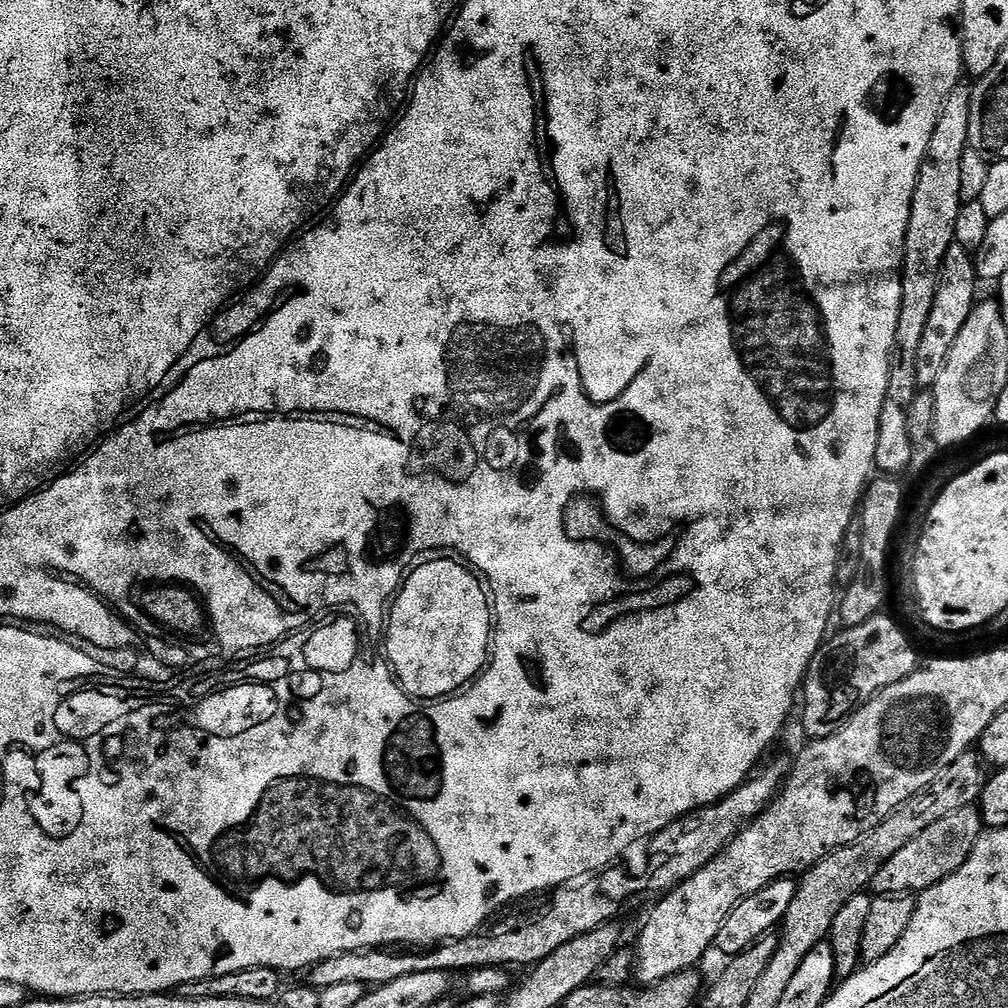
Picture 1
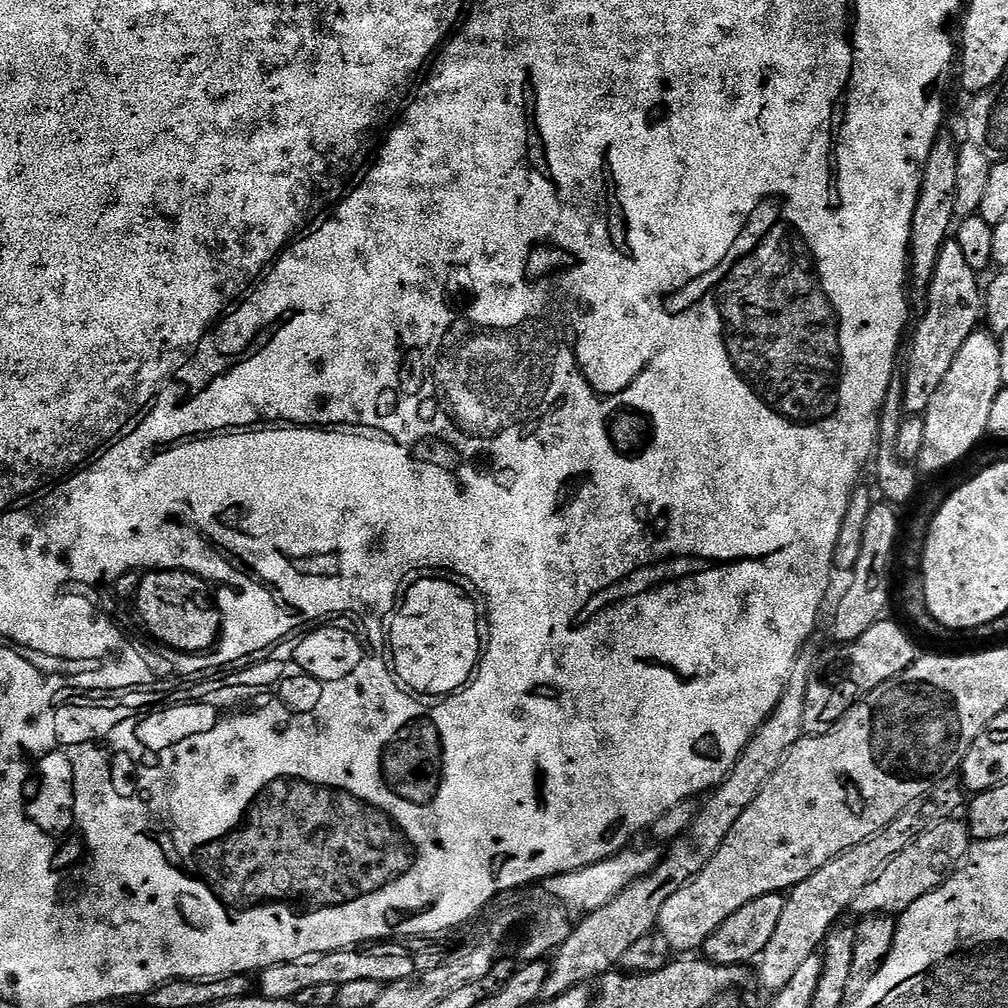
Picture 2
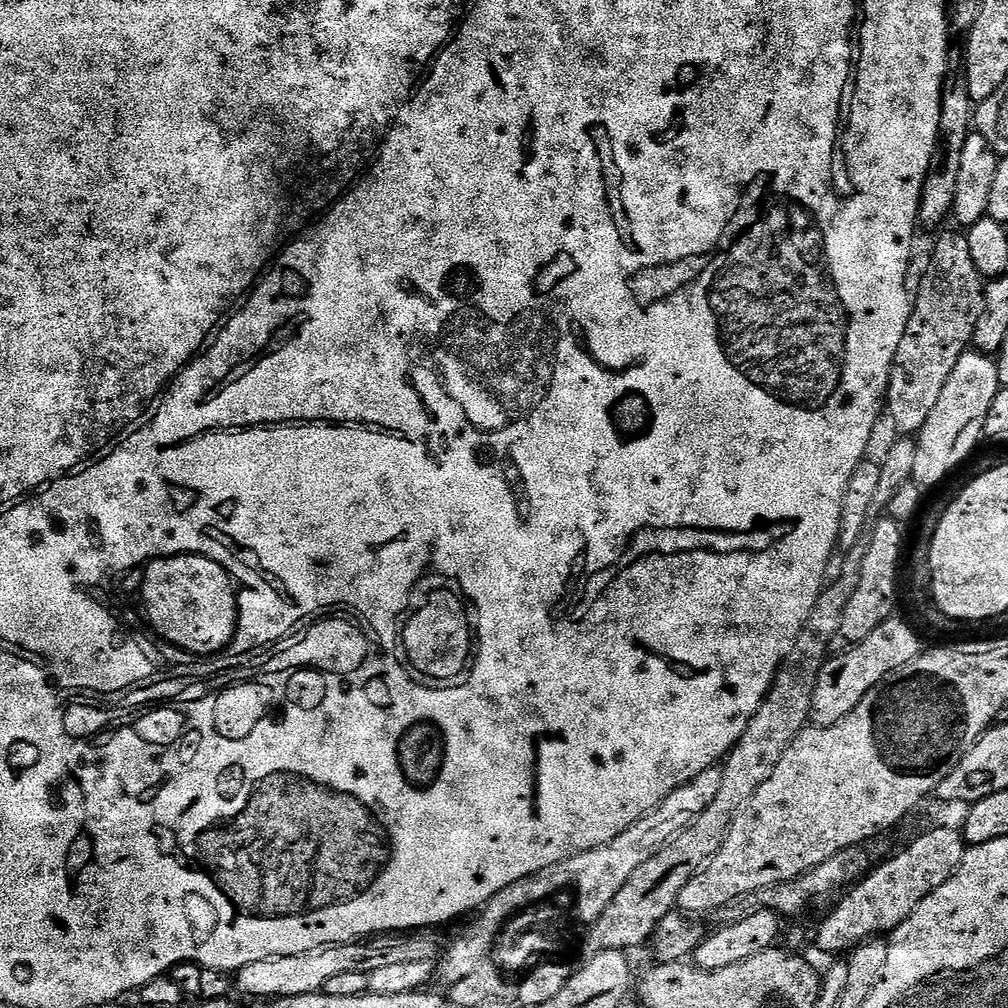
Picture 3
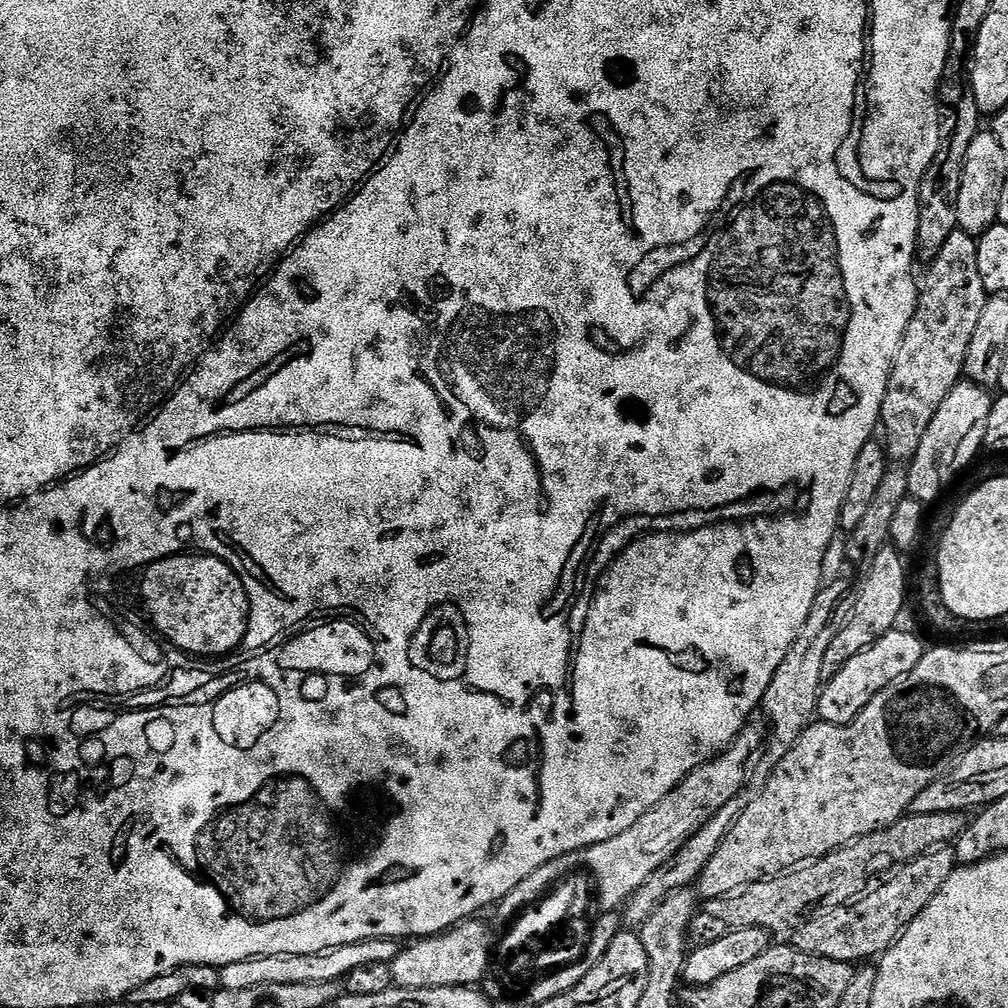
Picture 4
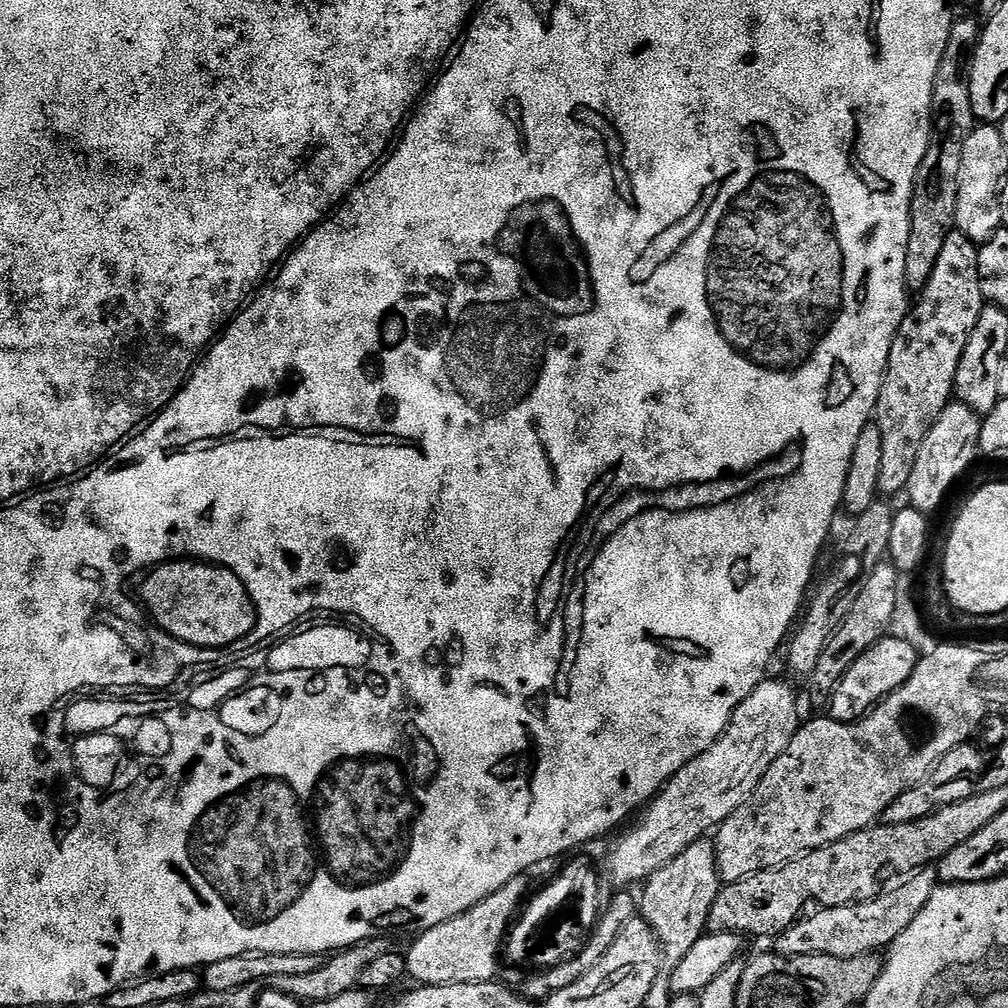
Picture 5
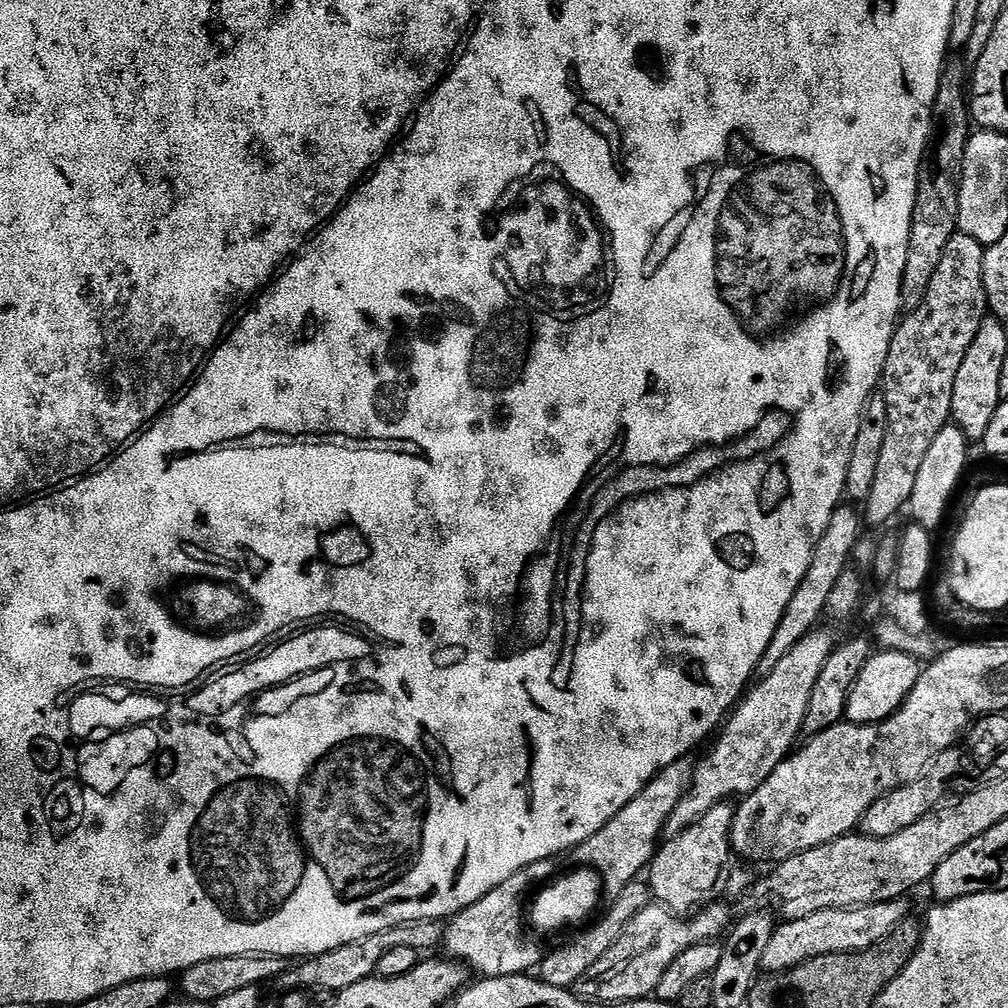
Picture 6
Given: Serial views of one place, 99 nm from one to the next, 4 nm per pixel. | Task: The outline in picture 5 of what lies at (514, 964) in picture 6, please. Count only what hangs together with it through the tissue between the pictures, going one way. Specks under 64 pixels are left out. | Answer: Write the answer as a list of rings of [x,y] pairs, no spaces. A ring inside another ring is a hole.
[[[527,875],[515,876],[502,890],[494,890],[490,898],[478,902],[470,910],[434,926],[430,930],[419,933],[412,944],[412,949],[407,949],[406,959],[408,962],[408,976],[416,979],[415,983],[420,986],[442,986],[443,984],[487,984],[497,979],[496,971],[502,962],[502,949],[505,947],[506,937],[510,932],[510,925],[513,923],[512,915],[519,913],[522,908],[520,899],[528,892]]]

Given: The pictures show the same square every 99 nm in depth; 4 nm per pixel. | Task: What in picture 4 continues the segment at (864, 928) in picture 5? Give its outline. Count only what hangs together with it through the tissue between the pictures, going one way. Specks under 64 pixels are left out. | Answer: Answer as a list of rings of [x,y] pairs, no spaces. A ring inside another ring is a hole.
[[[955,847],[931,848],[917,860],[911,860],[909,864],[902,864],[895,869],[884,882],[888,884],[881,883],[865,892],[858,900],[823,909],[813,915],[811,920],[804,921],[794,933],[794,946],[800,952],[825,956],[831,960],[864,962],[867,956],[879,957],[908,929],[910,922],[914,922],[914,918],[926,910],[934,894],[942,890],[946,878],[950,878],[957,867]]]

